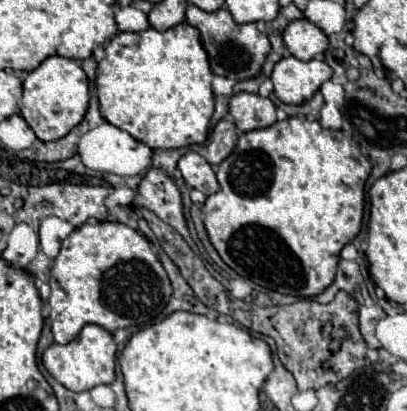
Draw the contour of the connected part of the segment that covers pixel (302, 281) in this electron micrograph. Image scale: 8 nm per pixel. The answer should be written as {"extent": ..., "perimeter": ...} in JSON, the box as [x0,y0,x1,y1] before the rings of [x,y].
{"extent":[201,118,371,298],"perimeter":[[[287,118],[283,122],[275,122],[269,128],[261,130],[251,130],[239,136],[237,148],[231,156],[227,156],[219,166],[217,166],[217,180],[221,190],[207,196],[201,212],[203,212],[203,224],[207,230],[207,236],[215,250],[219,252],[221,260],[235,270],[239,276],[267,288],[275,290],[279,294],[289,294],[289,296],[301,296],[301,298],[313,298],[321,294],[335,278],[337,272],[337,262],[339,262],[339,252],[345,244],[349,244],[361,230],[361,220],[363,220],[363,190],[365,190],[365,180],[371,174],[371,164],[369,160],[361,154],[359,146],[355,140],[341,130],[327,130],[321,128],[319,122],[309,122],[309,120],[299,120],[299,118]]]}

